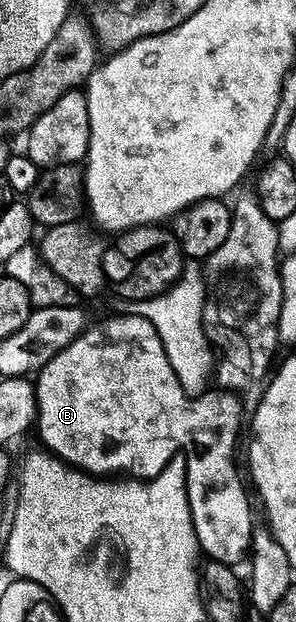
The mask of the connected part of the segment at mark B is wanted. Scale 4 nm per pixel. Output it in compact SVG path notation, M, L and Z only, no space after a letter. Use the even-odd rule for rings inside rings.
M118 314L118 318L109 318L98 326L90 325L82 330L79 337L71 340L71 344L36 375L35 430L45 441L42 442L44 449L70 466L98 476L122 474L138 480L154 478L175 457L174 442L185 450L181 452L185 459L185 484L189 487L189 515L197 530L200 553L206 559L236 567L237 562L246 561L255 533L249 494L233 459L237 433L241 430L241 402L229 390L209 388L204 394L186 394L163 352L151 320L142 314Z

